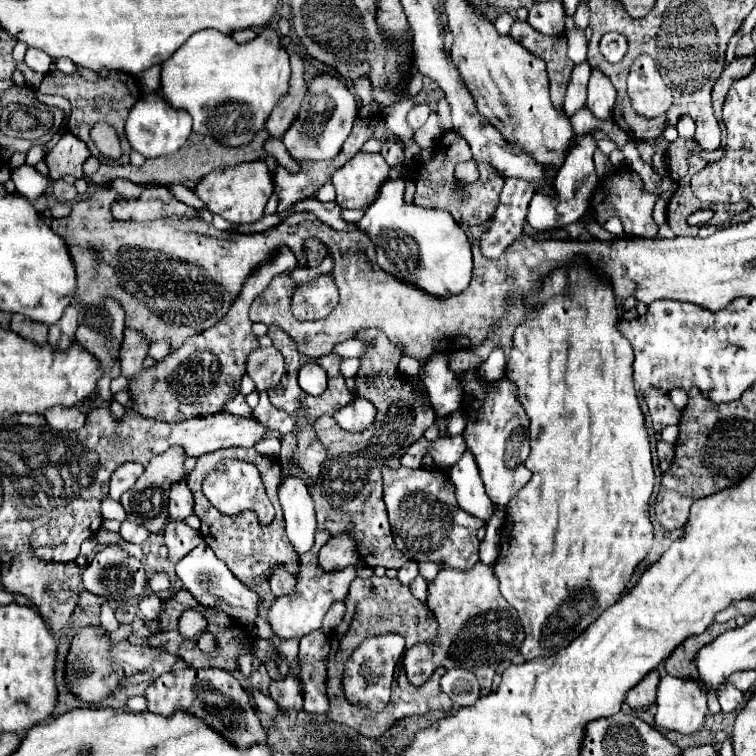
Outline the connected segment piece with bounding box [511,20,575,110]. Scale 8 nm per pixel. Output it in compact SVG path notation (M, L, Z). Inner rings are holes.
M515 20L511 28L511 38L517 40L523 48L527 48L537 58L545 60L549 84L551 84L551 102L557 110L563 110L565 90L571 78L573 62L567 56L567 38L565 36L543 36L533 30L527 22Z

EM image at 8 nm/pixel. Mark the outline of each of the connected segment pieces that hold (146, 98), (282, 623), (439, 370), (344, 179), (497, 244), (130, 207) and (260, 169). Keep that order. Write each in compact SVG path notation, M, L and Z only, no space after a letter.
M159 92L143 94L137 104L133 104L127 122L125 122L125 136L133 150L143 154L145 158L165 156L177 152L191 134L191 116L185 110L173 108Z
M313 548L311 552L301 556L301 576L297 578L297 590L293 592L293 596L277 598L273 602L273 606L269 608L267 622L273 630L273 634L281 640L301 640L309 632L319 630L321 622L323 622L323 616L327 614L329 606L335 600L345 600L347 598L349 584L355 578L357 578L355 566L349 566L345 570L337 570L337 572L331 572L331 574L323 572L317 564L317 548Z
M433 354L427 360L425 368L421 368L419 378L427 386L431 408L433 408L437 420L441 420L461 408L463 390L459 386L457 374L453 374L449 370L449 362L447 362L445 354Z
M357 152L331 178L337 190L337 204L341 208L363 208L375 198L387 174L389 164L381 154Z
M505 178L501 190L501 202L489 220L487 232L481 236L481 252L485 256L501 256L505 248L521 238L523 224L527 216L527 206L531 202L535 188L531 182L521 178Z
M145 188L139 198L133 200L123 200L119 198L113 208L113 216L121 220L151 220L159 216L169 216L175 220L187 220L195 218L197 212L195 208L179 202L167 188Z
M261 160L245 162L241 166L221 168L217 172L211 172L209 176L203 176L195 184L193 192L213 214L219 214L235 224L251 224L263 218L265 204L273 192L273 174Z

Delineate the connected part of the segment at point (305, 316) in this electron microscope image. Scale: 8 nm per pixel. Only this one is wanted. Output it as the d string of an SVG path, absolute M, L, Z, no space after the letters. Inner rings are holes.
M331 274L319 276L307 284L301 284L293 296L291 308L297 320L317 320L329 316L337 306L337 286Z

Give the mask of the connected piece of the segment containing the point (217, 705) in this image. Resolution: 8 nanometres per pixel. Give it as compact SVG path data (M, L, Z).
M221 668L209 670L173 670L169 674L159 676L145 692L147 706L155 714L169 716L177 708L187 708L189 712L203 716L217 732L221 732L227 740L235 742L239 748L247 748L251 742L267 740L265 730L259 724L259 718L253 710L251 696L243 690L243 686L235 680L235 676Z

